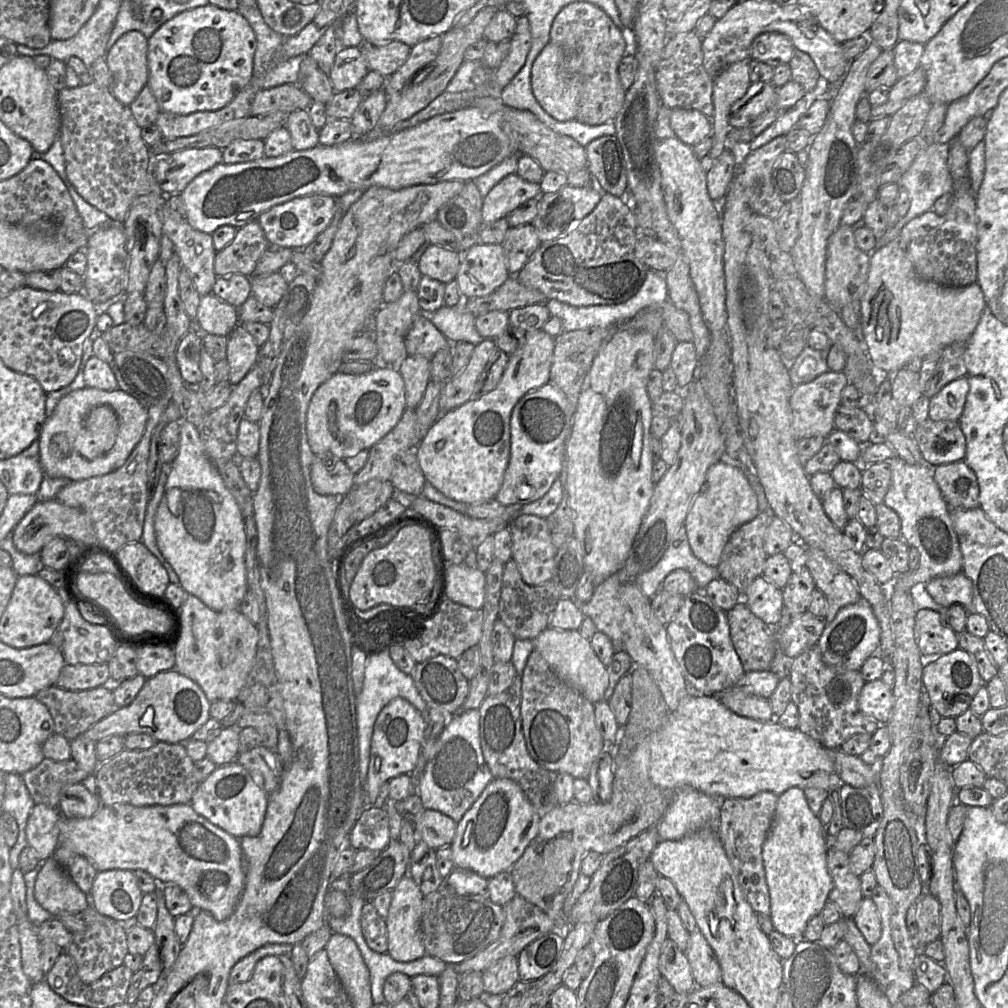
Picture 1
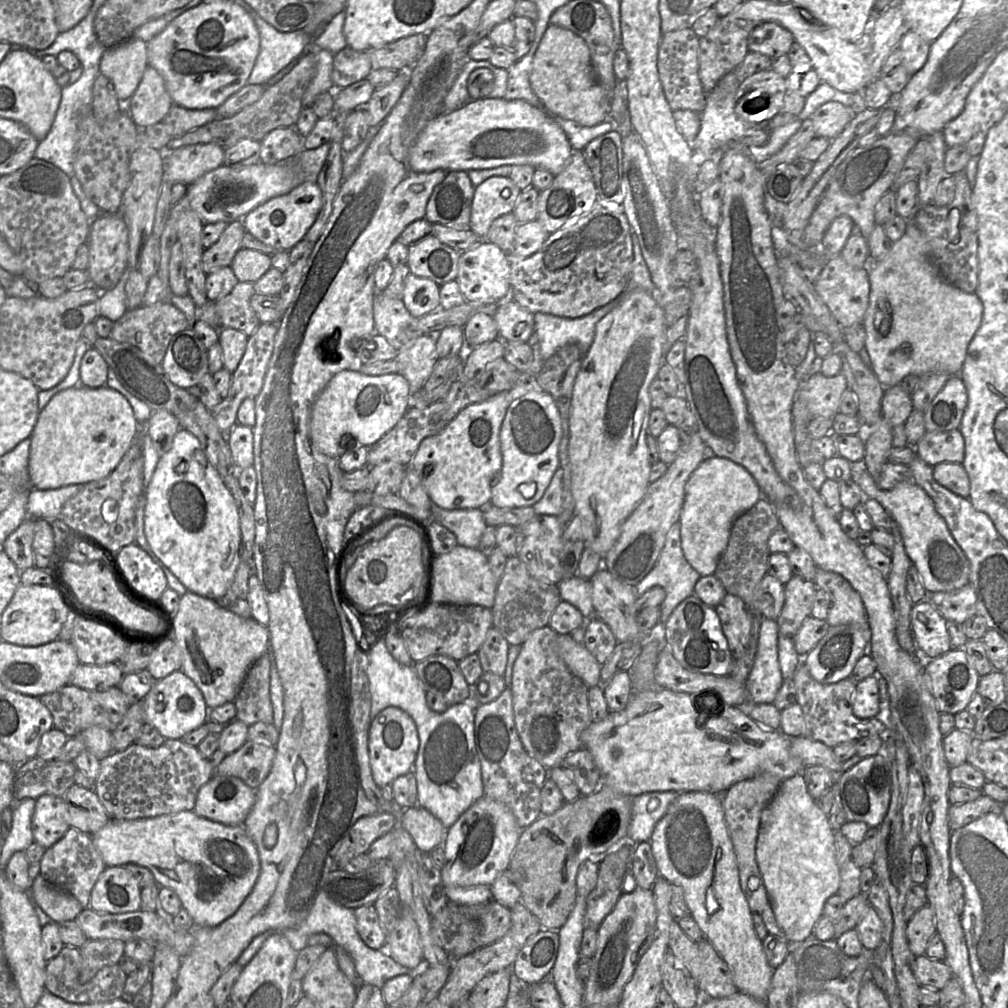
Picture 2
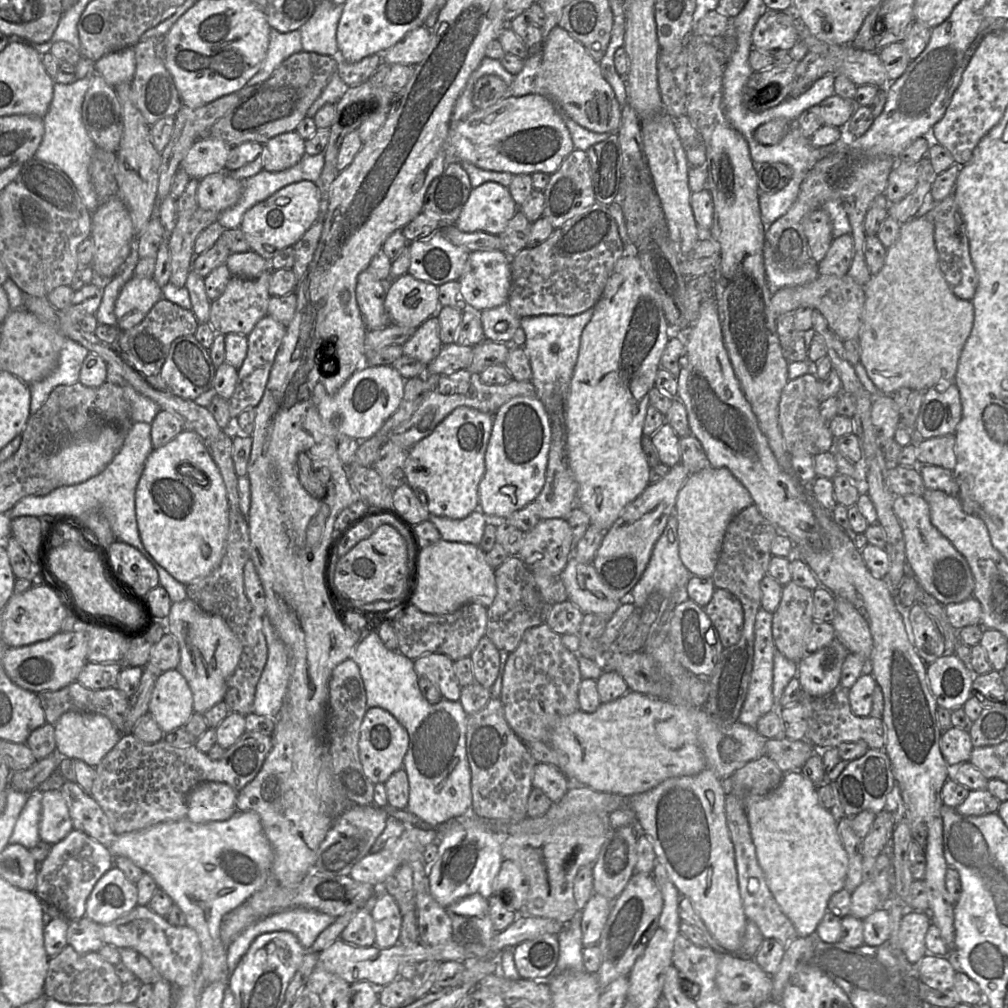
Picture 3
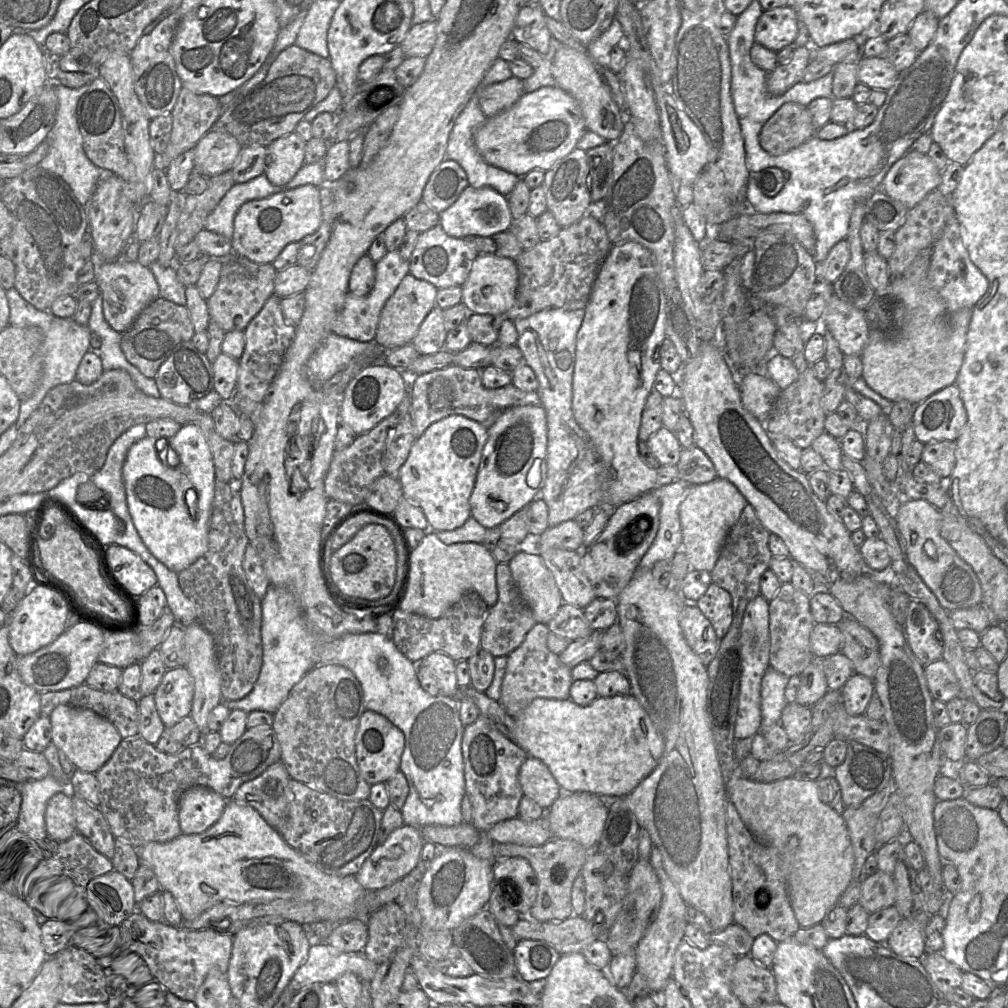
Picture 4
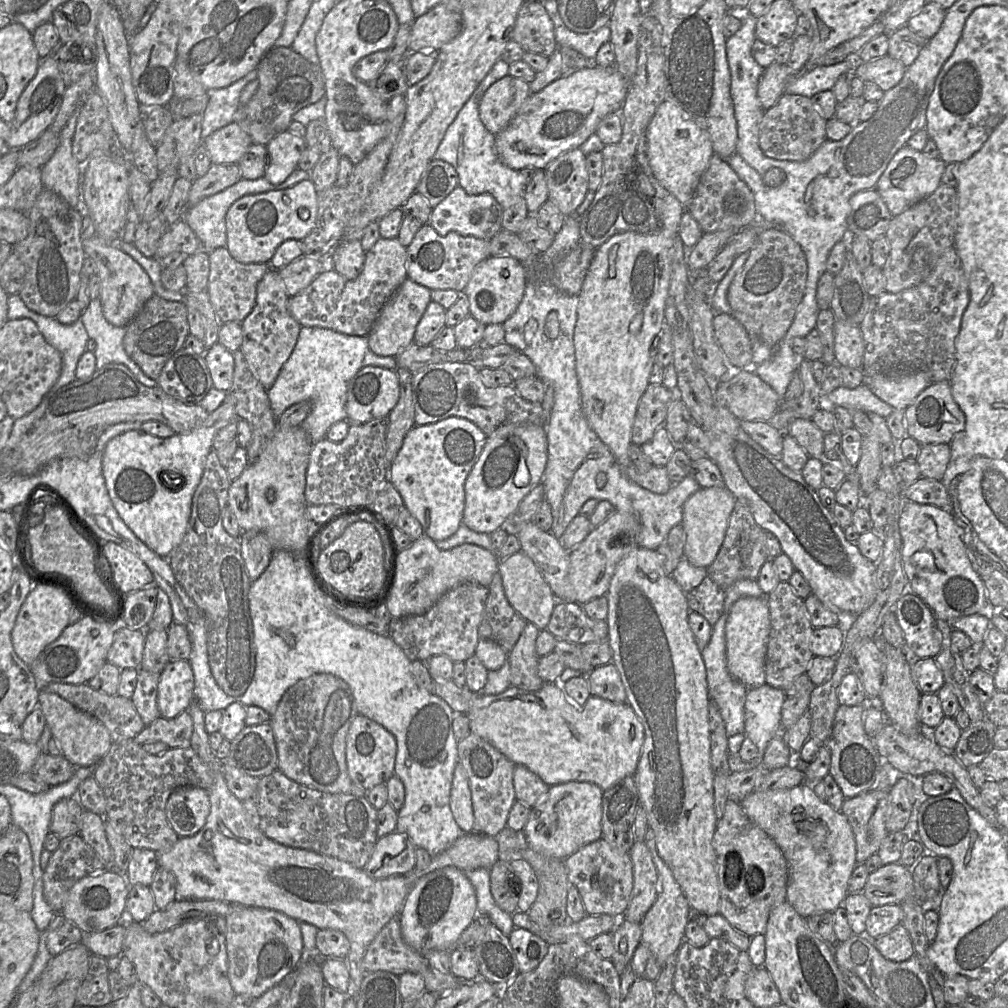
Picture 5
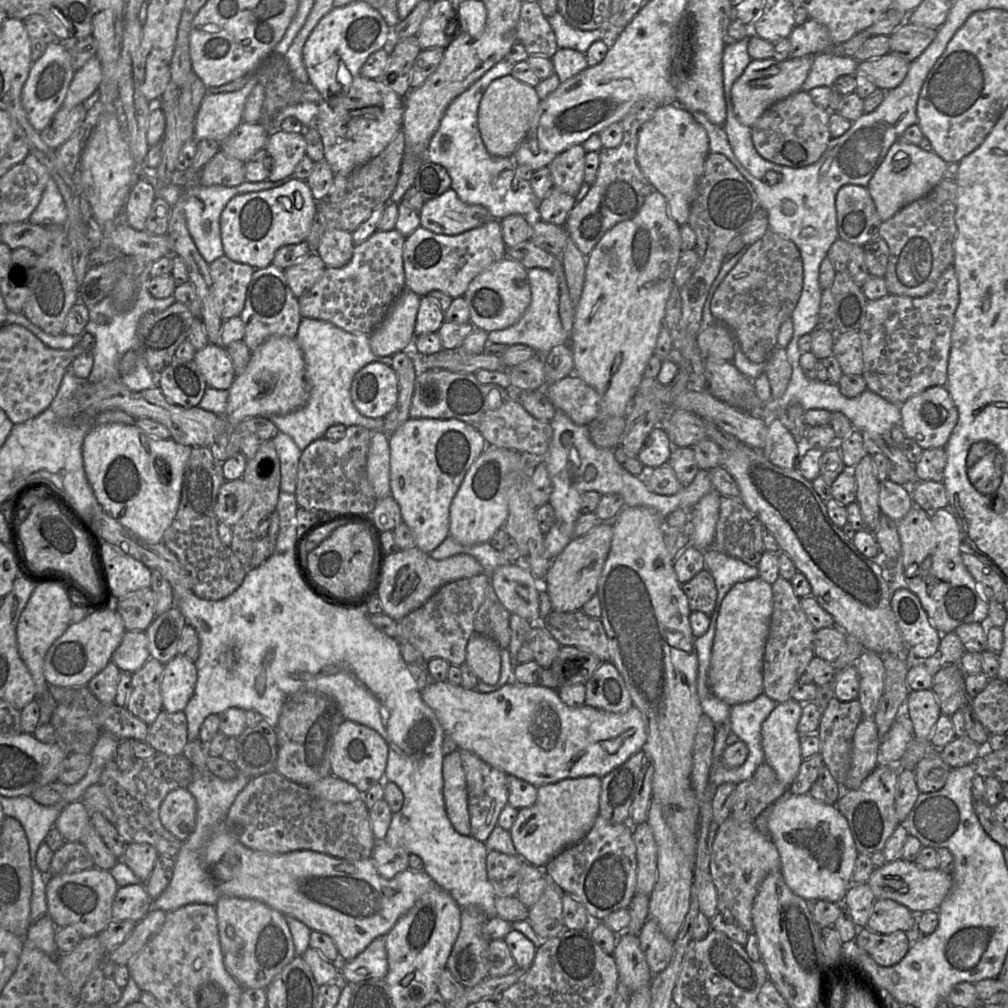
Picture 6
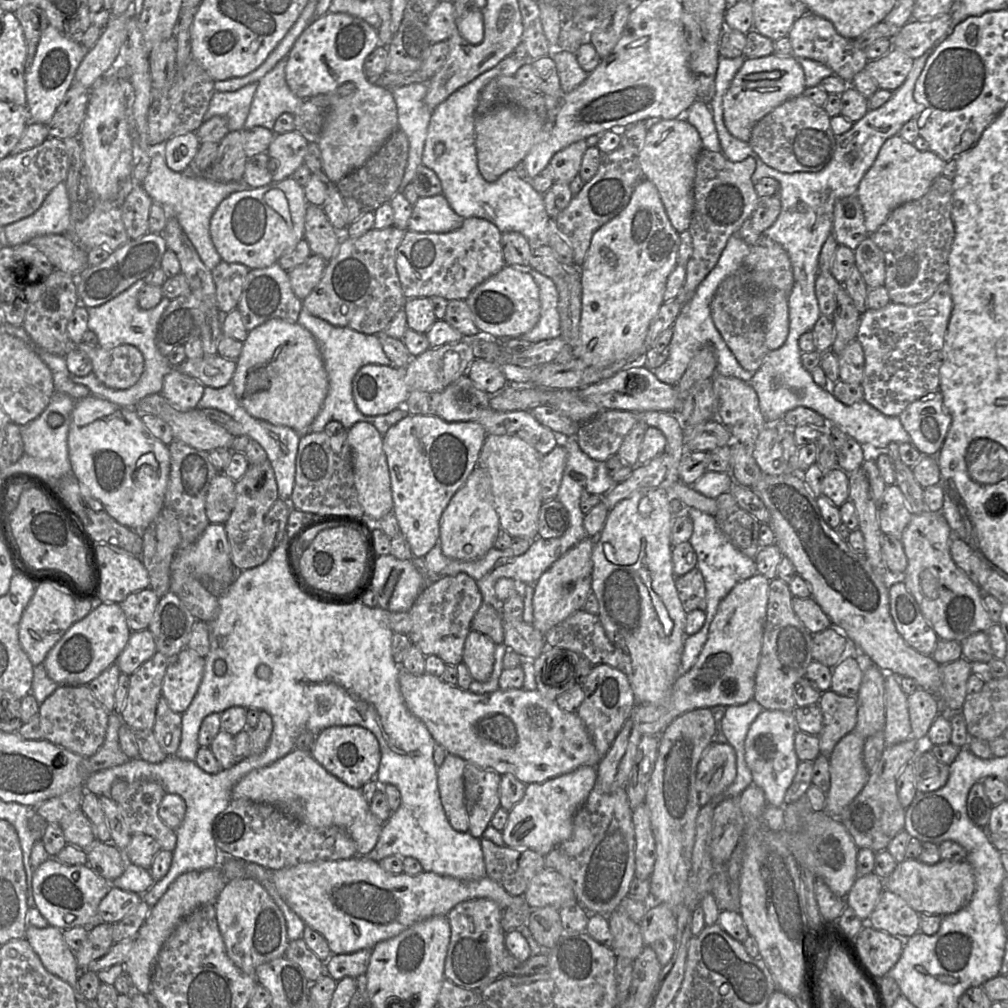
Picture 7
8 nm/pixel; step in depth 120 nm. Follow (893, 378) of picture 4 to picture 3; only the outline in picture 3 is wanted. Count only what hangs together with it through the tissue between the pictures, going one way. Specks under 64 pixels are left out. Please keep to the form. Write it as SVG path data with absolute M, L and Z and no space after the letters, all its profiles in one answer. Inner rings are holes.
M930 206L901 224L896 242L887 249L882 269L865 286L863 323L859 336L860 362L881 394L891 395L899 388L929 390L954 383L964 345L970 335L974 310L971 300L958 298L939 267Z

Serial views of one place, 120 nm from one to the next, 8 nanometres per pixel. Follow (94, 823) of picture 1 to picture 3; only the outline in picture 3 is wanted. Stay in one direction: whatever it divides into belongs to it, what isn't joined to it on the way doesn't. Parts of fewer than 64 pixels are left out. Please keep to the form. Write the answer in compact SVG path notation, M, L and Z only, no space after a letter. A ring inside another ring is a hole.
M237 810L225 821L198 824L184 818L162 822L138 831L116 835L107 848L113 857L127 857L150 874L158 888L164 890L184 912L186 926L196 931L201 944L202 961L199 974L206 981L206 985L228 981L230 971L227 964L227 947L220 937L222 920L264 887L274 860L274 852L264 834L260 816L254 811Z

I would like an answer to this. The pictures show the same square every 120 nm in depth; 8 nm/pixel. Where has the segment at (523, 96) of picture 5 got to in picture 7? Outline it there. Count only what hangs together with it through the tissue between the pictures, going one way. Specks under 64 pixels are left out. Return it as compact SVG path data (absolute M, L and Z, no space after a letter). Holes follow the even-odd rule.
M501 105L475 118L475 144L478 168L488 182L496 181L504 172L524 160L531 148L539 141L543 121L536 113Z

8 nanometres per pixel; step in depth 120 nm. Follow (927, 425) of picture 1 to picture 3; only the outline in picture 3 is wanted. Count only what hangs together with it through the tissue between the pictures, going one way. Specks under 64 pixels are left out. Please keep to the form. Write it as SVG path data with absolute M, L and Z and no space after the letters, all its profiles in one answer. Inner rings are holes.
M956 436L916 439L918 465L940 466L953 472L956 465Z

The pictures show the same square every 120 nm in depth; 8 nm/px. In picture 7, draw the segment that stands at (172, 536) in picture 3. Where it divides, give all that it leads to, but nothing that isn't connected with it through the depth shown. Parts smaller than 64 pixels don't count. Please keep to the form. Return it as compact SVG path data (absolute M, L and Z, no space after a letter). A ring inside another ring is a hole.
M271 319L248 332L233 375L235 394L253 417L273 425L290 427L304 432L319 414L329 390L328 374L319 346L313 335L298 322ZM90 394L82 399L76 400L76 404L71 414L71 422L68 433L68 454L73 474L87 488L95 499L99 500L104 506L106 512L118 523L134 531L144 531L154 521L160 513L163 504L165 492L167 489L170 474L170 452L168 445L161 440L156 439L145 427L139 414L134 408L122 407L107 401L101 397Z

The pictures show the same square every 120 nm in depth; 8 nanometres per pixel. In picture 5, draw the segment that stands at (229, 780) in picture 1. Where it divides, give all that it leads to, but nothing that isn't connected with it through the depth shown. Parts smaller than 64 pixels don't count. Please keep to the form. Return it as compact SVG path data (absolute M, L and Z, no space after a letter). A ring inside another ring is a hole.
M183 786L168 798L166 818L171 828L180 837L191 837L205 825L210 813L208 789Z

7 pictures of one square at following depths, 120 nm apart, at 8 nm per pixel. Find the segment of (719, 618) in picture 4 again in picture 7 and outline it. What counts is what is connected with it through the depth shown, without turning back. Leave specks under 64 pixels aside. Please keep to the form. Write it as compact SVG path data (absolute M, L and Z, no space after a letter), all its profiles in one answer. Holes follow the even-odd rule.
M697 567L693 568L682 576L675 577L675 586L677 589L678 597L686 613L689 613L695 609L702 611L706 610L707 603L704 577Z

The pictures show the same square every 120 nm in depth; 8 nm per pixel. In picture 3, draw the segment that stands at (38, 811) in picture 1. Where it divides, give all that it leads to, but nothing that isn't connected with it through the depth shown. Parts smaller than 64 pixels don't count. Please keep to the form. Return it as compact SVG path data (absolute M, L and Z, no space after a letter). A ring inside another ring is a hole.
M61 789L43 792L39 837L50 845L66 837L72 828L72 820L66 799Z

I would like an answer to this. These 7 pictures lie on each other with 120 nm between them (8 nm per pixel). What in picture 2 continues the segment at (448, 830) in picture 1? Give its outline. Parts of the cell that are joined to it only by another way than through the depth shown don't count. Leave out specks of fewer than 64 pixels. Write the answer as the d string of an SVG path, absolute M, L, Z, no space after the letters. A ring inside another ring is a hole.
M418 805L403 810L398 821L423 853L431 853L445 841L447 828L429 811Z

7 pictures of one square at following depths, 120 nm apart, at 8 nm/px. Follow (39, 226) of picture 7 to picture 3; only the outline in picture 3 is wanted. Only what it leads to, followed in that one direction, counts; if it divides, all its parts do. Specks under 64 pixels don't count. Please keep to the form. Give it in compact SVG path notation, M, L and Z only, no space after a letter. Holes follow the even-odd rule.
M87 74L83 79L77 79L71 84L54 83L53 98L46 115L43 117L44 136L34 157L60 168L72 180L83 204L91 213L101 203L93 188L89 174L89 166L97 146L83 123L82 104L93 79L93 74Z

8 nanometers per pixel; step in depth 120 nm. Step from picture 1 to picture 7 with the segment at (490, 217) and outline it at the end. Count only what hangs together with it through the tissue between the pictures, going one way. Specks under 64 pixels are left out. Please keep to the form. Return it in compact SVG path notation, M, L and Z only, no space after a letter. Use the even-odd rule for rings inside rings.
M443 194L420 197L413 205L408 230L418 233L443 233L459 229L465 218L459 216Z

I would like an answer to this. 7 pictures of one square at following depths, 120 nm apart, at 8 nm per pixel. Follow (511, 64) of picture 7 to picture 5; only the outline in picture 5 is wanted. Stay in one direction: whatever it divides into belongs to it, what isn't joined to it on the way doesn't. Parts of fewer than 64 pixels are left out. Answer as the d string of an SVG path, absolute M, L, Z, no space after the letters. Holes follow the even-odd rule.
M499 58L448 126L434 154L434 159L445 161L455 168L459 176L459 186L469 195L489 193L503 209L525 198L528 183L519 171L501 161L495 145L495 135L490 133L480 120L479 104L489 86L507 74L509 64Z

